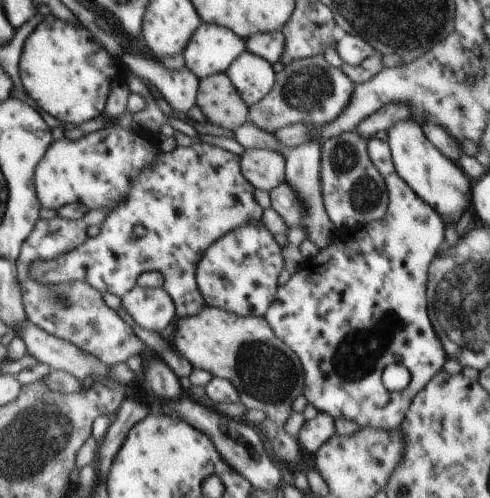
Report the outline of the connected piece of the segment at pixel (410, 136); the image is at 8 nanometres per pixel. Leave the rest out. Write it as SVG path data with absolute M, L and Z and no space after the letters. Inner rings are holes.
M408 119L394 124L388 132L388 145L391 149L392 161L396 173L420 196L428 205L432 206L444 219L445 223L452 222L456 225L460 217L468 211L472 212L471 189L473 181L461 170L461 167L448 159L428 138L424 135L422 125L416 119Z

